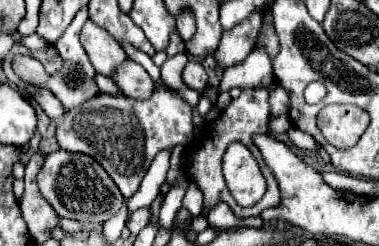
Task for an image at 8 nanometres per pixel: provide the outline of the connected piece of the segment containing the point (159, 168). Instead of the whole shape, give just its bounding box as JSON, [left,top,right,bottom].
[126,149,171,221]

